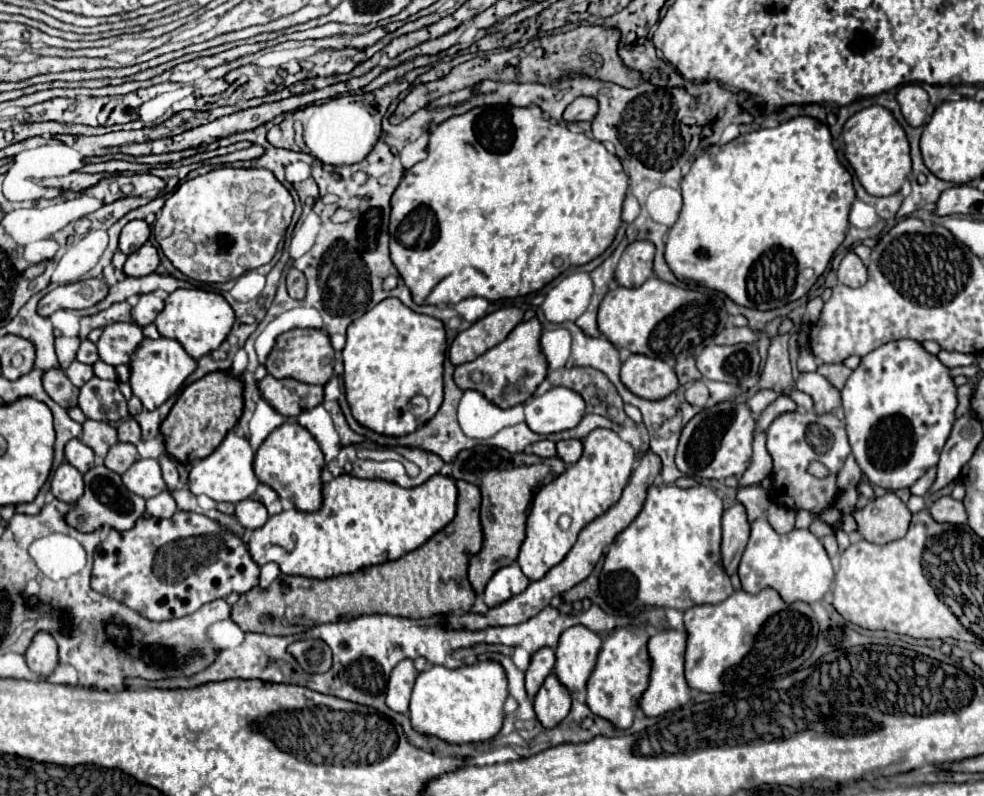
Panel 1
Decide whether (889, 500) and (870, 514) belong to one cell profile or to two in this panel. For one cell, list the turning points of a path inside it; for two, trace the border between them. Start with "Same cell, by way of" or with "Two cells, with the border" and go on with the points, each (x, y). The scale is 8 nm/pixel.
Same cell, by way of (884, 514)

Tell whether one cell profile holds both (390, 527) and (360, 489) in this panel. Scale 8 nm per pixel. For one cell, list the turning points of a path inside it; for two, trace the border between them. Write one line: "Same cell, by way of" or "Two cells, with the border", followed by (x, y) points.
Same cell, by way of (389, 534), (379, 534)

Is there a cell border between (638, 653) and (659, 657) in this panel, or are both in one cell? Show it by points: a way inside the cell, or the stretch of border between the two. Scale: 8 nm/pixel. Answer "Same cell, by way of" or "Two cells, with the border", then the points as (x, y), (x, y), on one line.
Two cells, with the border (638, 710), (638, 702), (644, 690), (648, 687), (649, 682), (651, 668), (647, 647), (649, 636)

